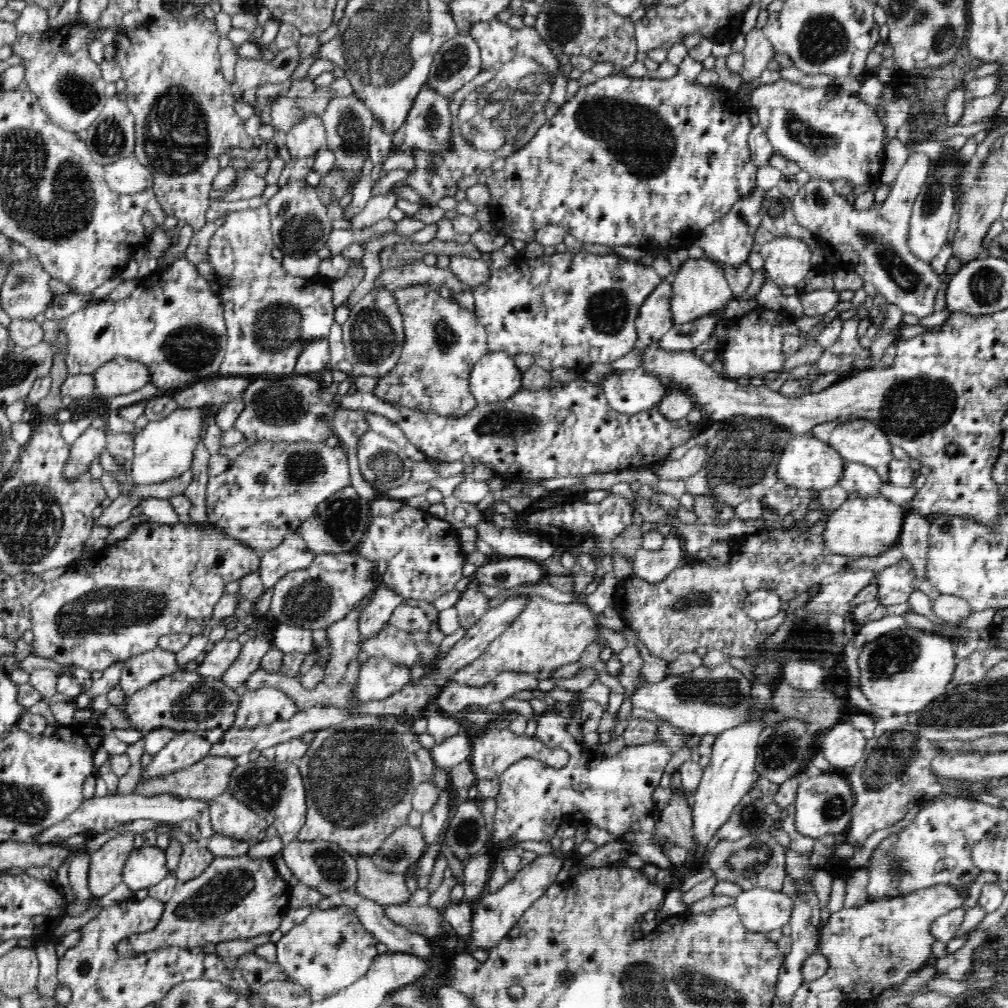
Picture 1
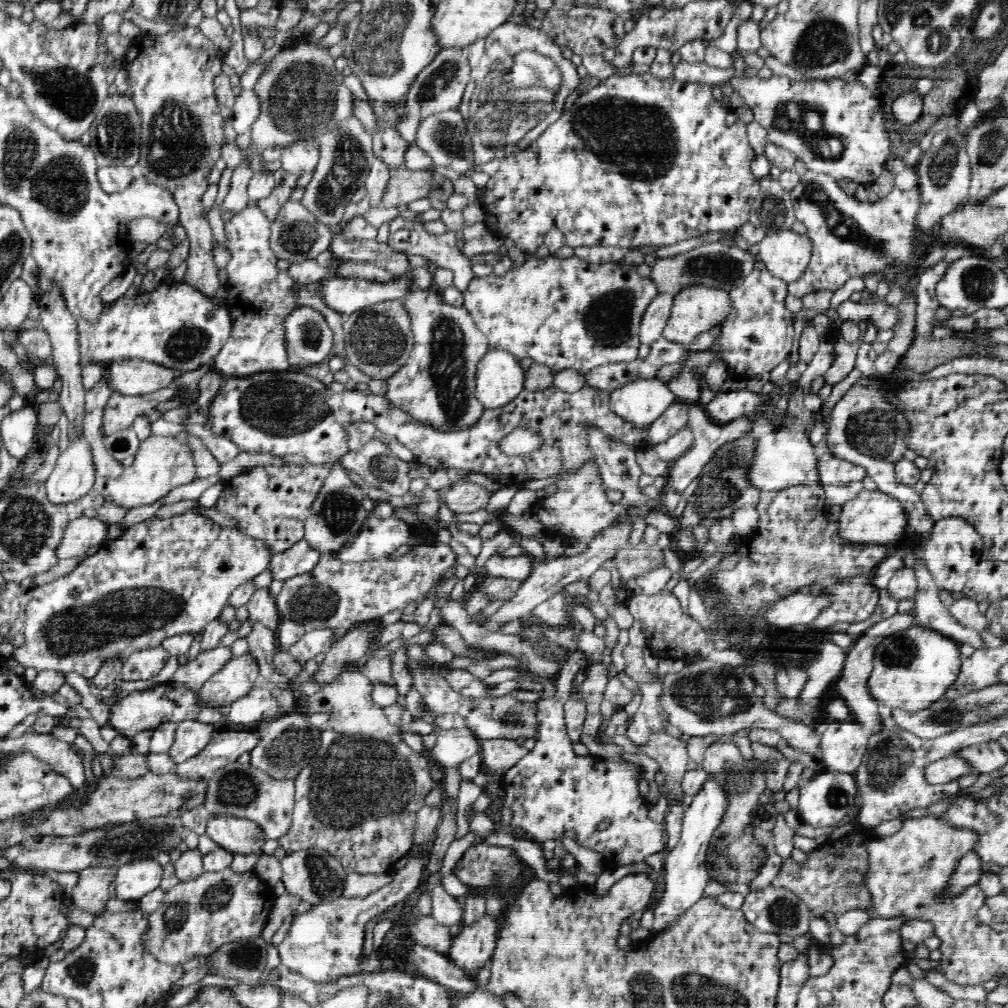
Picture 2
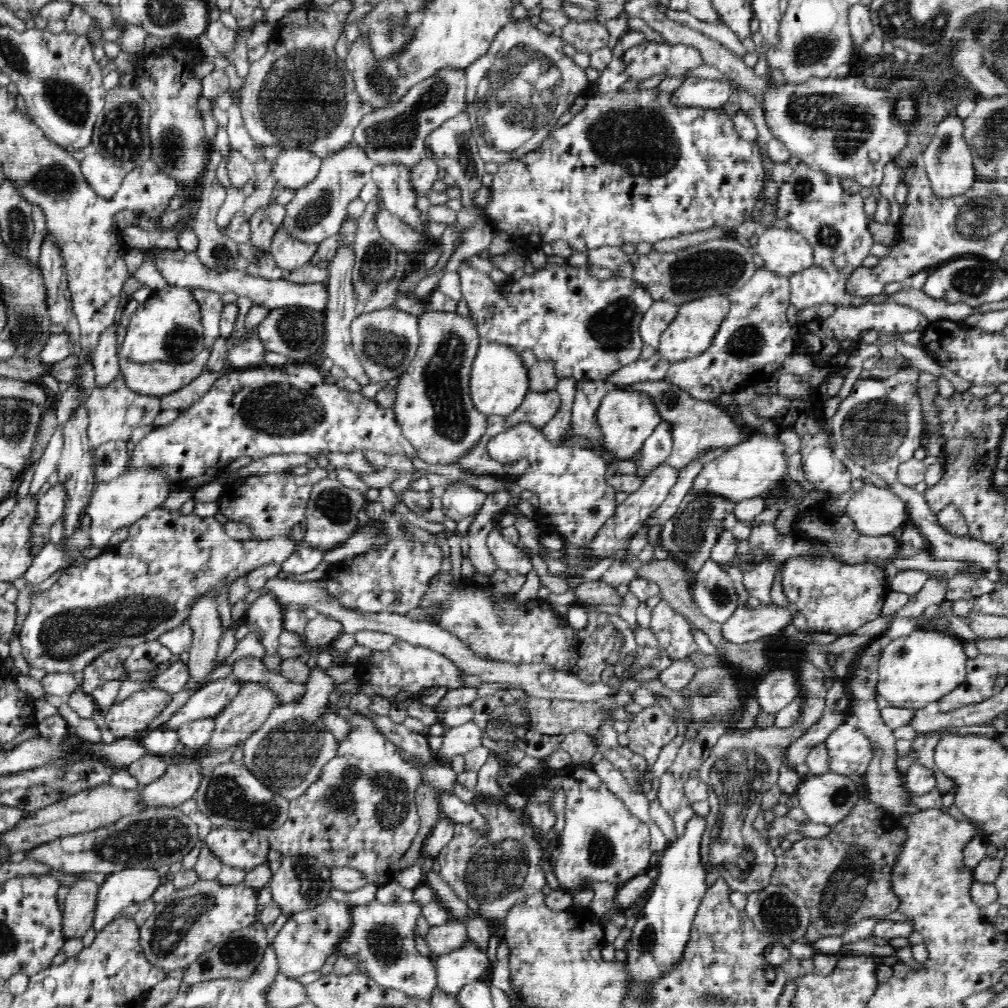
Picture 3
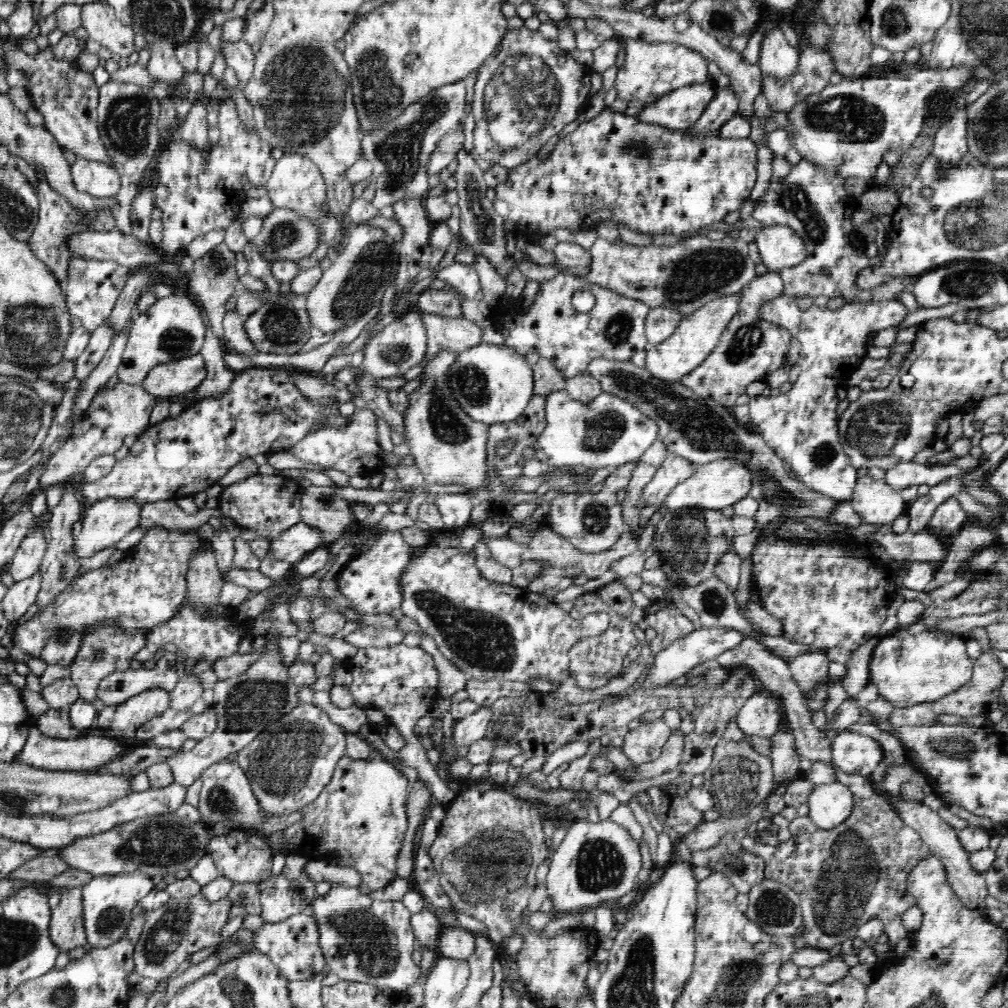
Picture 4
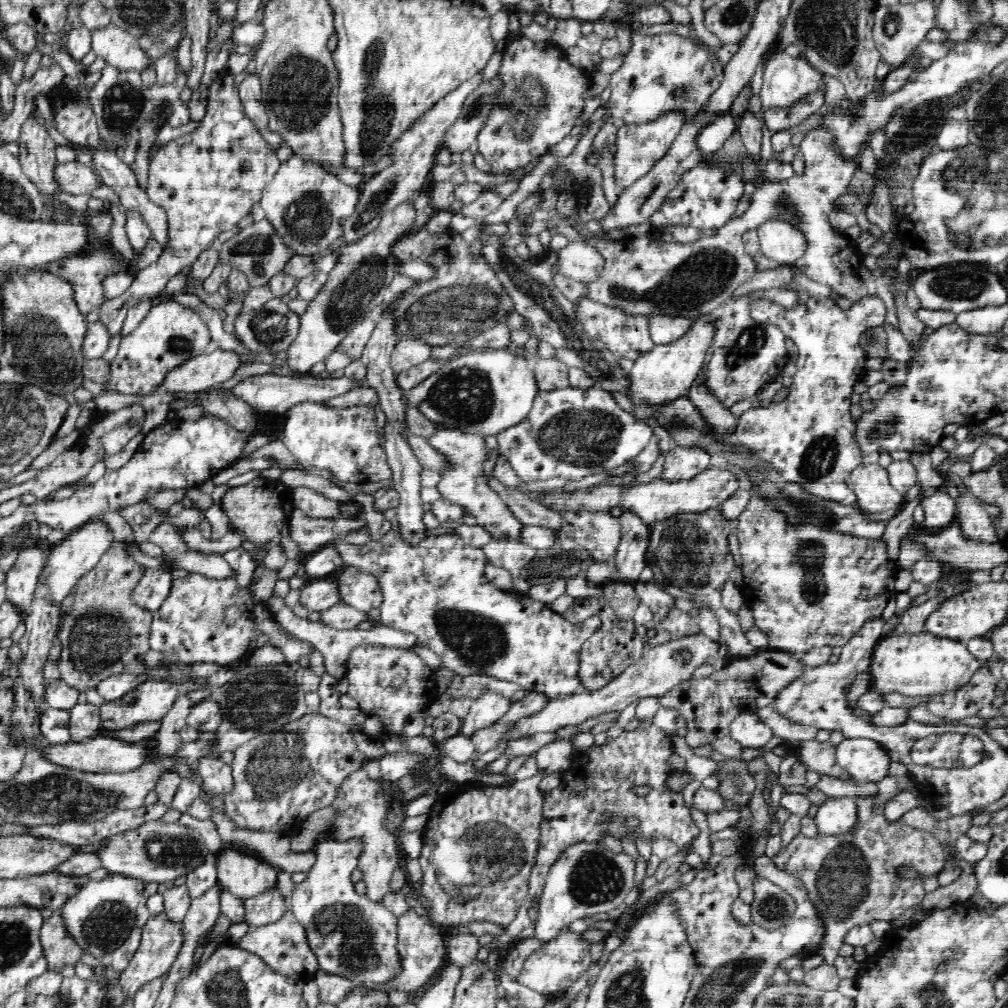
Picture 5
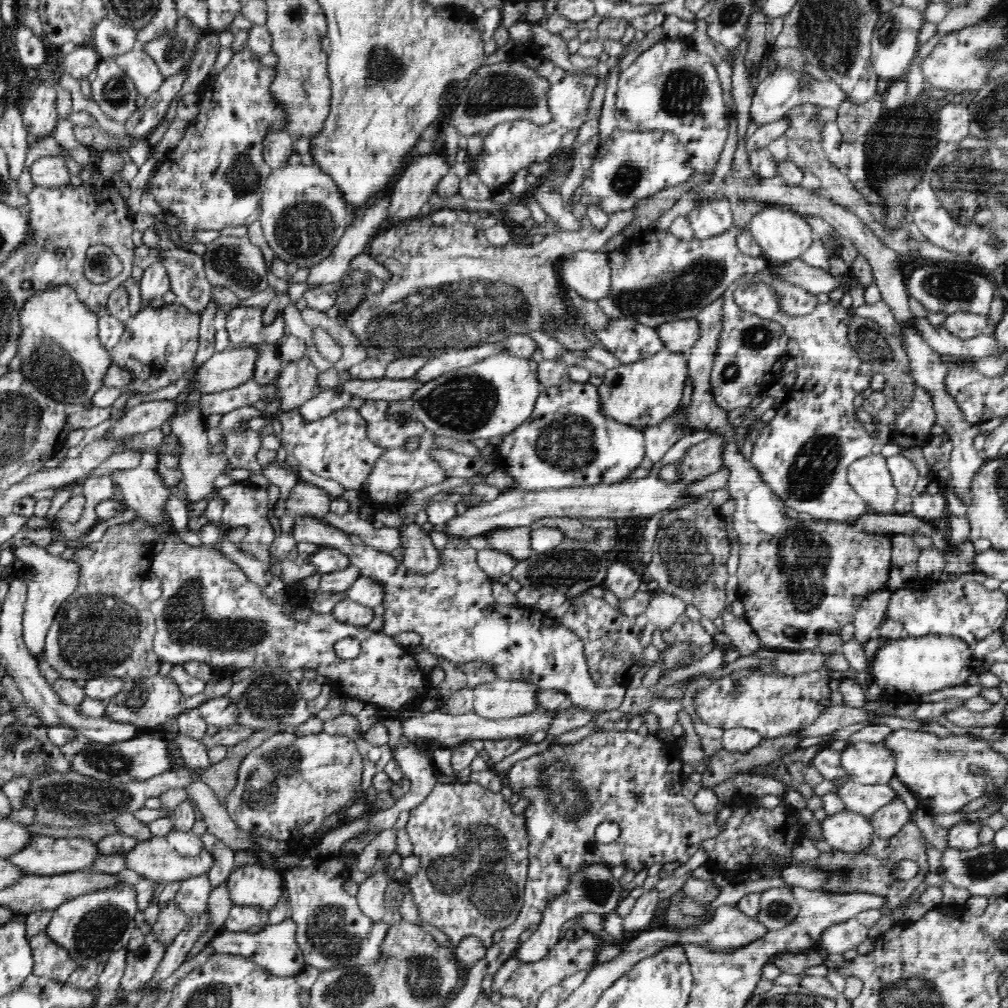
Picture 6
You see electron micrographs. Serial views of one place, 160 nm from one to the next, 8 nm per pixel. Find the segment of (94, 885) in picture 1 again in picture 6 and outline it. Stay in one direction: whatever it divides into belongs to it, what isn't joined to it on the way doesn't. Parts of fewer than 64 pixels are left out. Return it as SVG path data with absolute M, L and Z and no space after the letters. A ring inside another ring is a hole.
M40 931L30 938L32 958L35 961L33 974L51 977L52 980L69 980L70 974L78 968L77 962L64 946L56 944L46 931Z

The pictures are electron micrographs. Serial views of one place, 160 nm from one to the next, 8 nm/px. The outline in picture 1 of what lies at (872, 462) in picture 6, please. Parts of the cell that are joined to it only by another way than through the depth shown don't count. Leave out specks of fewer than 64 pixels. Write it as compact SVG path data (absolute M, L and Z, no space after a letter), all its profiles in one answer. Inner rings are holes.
M881 494L872 498L859 496L854 500L846 499L842 506L826 518L822 540L834 556L840 555L849 559L878 556L897 544L907 511L905 505L898 505Z

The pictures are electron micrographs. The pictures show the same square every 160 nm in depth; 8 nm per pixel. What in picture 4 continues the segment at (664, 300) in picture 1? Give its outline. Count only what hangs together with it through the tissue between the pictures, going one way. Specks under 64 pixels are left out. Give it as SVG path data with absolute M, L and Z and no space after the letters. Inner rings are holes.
M667 307L652 308L645 321L648 347L654 347L672 336L682 316L680 312Z

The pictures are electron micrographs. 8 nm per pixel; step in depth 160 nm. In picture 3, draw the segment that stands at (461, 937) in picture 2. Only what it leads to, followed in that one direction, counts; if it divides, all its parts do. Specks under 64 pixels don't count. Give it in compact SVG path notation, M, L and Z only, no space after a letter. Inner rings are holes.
M466 938L464 946L460 946L458 950L434 959L437 988L447 992L456 1001L458 990L478 980L482 971L491 964L487 953L480 952L469 938Z

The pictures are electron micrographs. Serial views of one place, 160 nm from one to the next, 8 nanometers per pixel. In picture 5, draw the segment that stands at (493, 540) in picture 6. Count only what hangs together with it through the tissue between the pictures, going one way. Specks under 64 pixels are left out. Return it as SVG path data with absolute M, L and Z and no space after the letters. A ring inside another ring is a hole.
M438 428L438 432L430 438L428 446L432 447L433 452L443 458L445 467L439 472L441 481L437 484L436 489L439 490L443 498L448 499L454 504L458 504L463 509L475 516L478 525L487 530L493 539L502 541L520 541L523 524L514 516L510 510L508 503L502 501L502 497L494 488L487 483L486 474L482 462L486 460L486 449L482 438L482 433L467 432L456 428Z

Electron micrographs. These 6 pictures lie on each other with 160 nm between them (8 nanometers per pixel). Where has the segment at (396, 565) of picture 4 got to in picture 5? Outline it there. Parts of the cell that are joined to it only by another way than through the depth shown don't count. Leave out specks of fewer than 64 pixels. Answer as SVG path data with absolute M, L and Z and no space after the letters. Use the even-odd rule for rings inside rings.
M355 565L345 566L337 578L341 600L362 612L378 608L383 602L379 581L374 573L358 569Z

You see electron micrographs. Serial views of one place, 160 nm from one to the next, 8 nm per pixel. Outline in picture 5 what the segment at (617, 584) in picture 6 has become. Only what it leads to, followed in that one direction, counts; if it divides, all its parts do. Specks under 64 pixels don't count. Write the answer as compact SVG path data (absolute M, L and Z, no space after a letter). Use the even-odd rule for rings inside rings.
M629 510L622 512L618 519L621 523L621 542L613 561L620 579L614 582L634 584L647 566L645 558L651 544L651 529Z

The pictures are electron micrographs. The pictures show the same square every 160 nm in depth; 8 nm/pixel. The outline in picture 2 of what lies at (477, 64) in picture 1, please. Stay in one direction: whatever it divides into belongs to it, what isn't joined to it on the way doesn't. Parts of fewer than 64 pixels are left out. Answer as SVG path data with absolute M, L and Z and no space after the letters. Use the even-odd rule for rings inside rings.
M444 48L441 49L437 56L432 60L424 71L416 75L415 82L411 84L410 91L406 94L406 115L402 117L399 132L405 144L415 144L416 130L420 126L420 120L428 118L438 112L458 109L462 102L463 94L470 80L471 67L469 64L469 55L466 48Z

